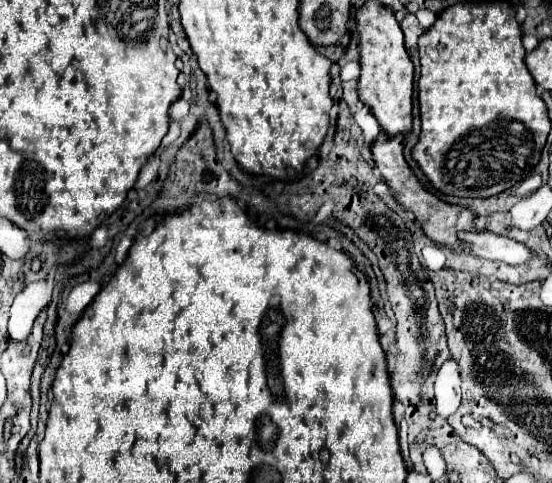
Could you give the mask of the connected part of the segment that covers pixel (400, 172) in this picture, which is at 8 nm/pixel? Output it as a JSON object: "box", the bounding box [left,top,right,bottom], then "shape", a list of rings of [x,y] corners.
{"box":[371,132,477,250],"shape":[[[379,132],[377,140],[371,144],[371,154],[373,154],[373,162],[383,178],[383,182],[391,188],[395,200],[409,212],[415,214],[415,218],[419,220],[421,228],[425,230],[425,234],[433,240],[433,242],[439,242],[439,244],[445,244],[449,246],[451,250],[463,250],[461,246],[461,240],[457,238],[457,232],[461,230],[467,230],[467,232],[473,232],[477,230],[473,226],[473,218],[475,214],[469,210],[469,208],[463,208],[463,206],[451,206],[447,202],[441,202],[437,196],[433,196],[431,192],[427,192],[419,180],[415,178],[415,174],[411,172],[411,168],[407,166],[405,158],[403,158],[403,136],[393,136],[393,140],[389,140],[385,136],[385,132]]]}

